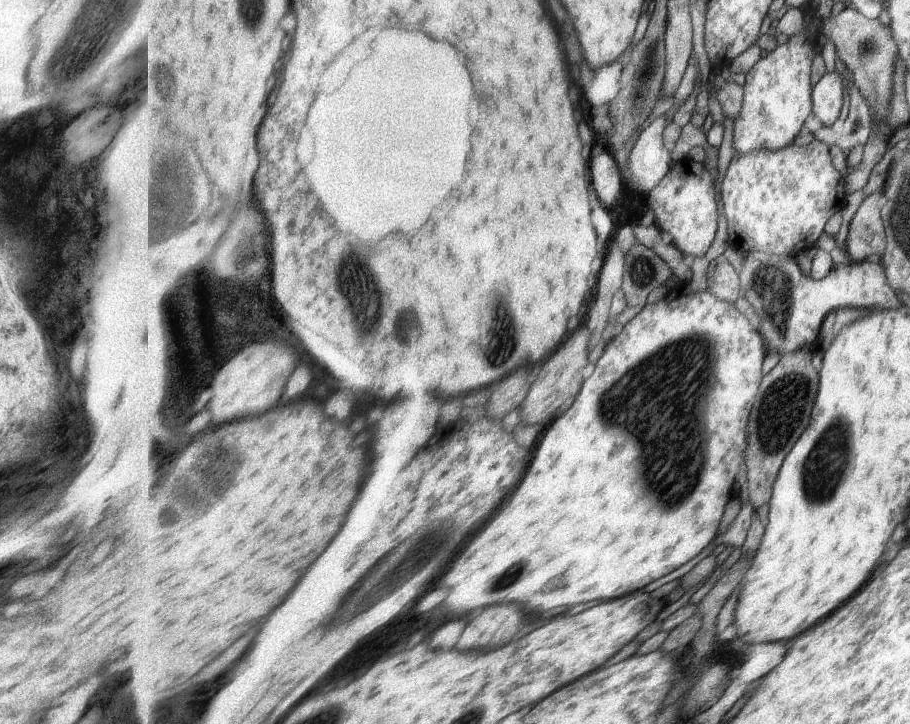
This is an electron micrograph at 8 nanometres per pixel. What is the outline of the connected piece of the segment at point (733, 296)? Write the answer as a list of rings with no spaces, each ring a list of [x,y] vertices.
[[[725,255],[713,259],[707,268],[708,288],[721,300],[735,303],[741,296],[740,274]]]

